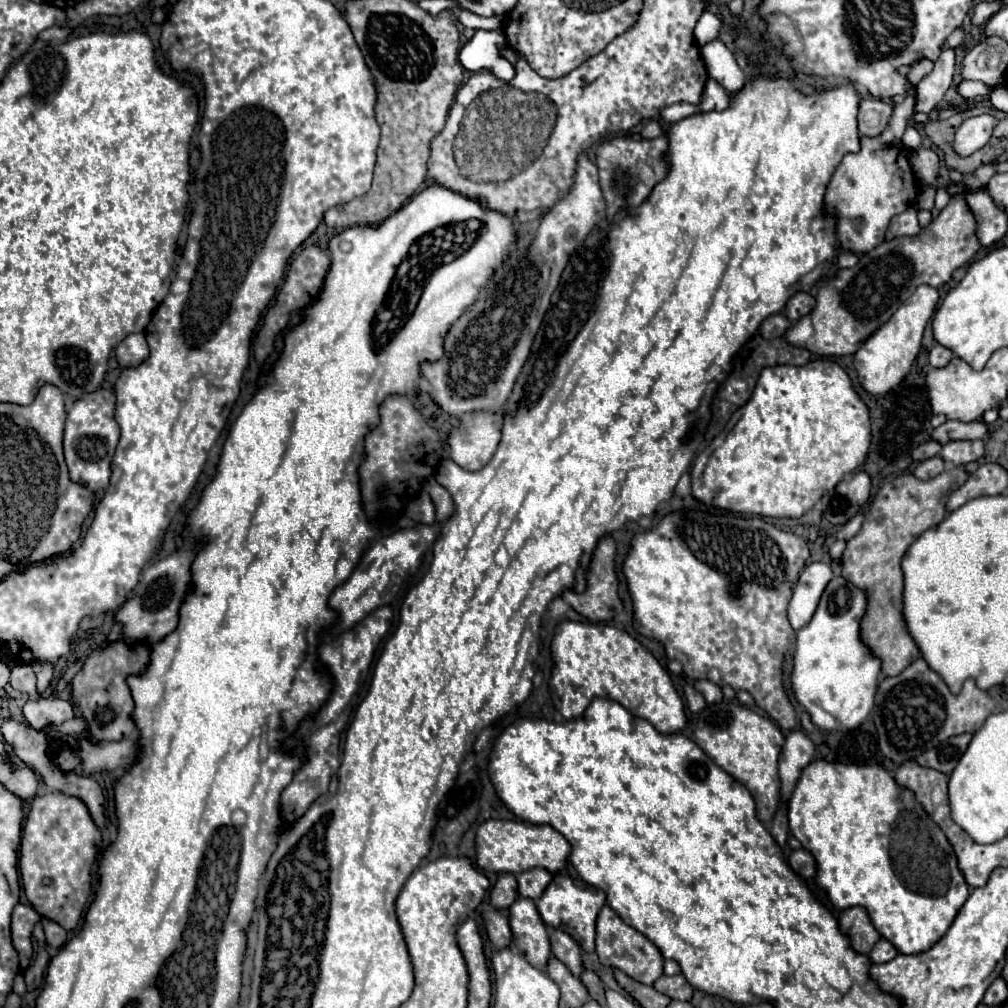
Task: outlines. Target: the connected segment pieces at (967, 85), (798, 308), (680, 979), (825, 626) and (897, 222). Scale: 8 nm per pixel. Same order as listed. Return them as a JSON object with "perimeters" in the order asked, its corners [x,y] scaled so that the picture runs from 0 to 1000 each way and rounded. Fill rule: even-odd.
{"perimeters":[[[[955,79],[951,85],[949,85],[949,91],[955,95],[955,97],[965,97],[969,93],[979,93],[983,91],[983,85],[975,83],[975,81],[959,81]]],[[[791,290],[779,304],[779,313],[785,317],[785,319],[791,319],[795,317],[797,313],[801,313],[805,308],[809,306],[809,296],[801,290]]],[[[670,966],[670,968],[656,968],[650,974],[650,982],[658,984],[660,988],[668,990],[668,992],[686,992],[688,988],[688,978],[680,972],[678,966]]],[[[826,573],[801,621],[791,627],[789,661],[785,669],[793,698],[816,724],[844,724],[858,716],[866,702],[872,677],[872,655],[852,635],[852,615],[860,605],[860,587],[838,573]]],[[[900,206],[896,212],[888,214],[882,224],[882,236],[892,236],[898,232],[910,232],[914,226],[910,222],[910,206]]]]}

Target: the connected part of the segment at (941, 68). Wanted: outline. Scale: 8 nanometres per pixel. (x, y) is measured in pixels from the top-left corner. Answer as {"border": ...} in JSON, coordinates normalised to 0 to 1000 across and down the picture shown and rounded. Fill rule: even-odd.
{"border":[[[936,48],[924,73],[910,83],[908,109],[922,113],[942,87],[947,72],[947,50]]]}

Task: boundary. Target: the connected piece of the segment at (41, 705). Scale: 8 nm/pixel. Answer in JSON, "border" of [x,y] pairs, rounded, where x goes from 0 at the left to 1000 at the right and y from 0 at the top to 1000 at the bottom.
{"border":[[[39,688],[37,694],[27,696],[23,700],[23,708],[31,722],[45,726],[49,720],[59,720],[64,714],[72,712],[72,698],[68,694],[61,694],[61,692],[49,694],[43,688]]]}

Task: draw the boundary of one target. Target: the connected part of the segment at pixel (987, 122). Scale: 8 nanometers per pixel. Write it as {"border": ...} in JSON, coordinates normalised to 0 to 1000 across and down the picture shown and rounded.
{"border":[[[973,113],[973,115],[967,115],[967,117],[959,117],[947,133],[947,139],[945,139],[947,151],[951,155],[961,155],[967,149],[975,147],[981,141],[987,123],[989,123],[989,119],[983,113]]]}

